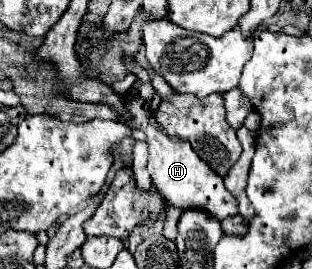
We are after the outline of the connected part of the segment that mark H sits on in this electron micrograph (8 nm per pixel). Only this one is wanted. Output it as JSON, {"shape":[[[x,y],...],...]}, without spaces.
{"shape":[[[129,95],[123,97],[123,101],[127,103],[127,111],[131,111],[131,125],[133,129],[141,129],[147,135],[147,145],[149,145],[149,173],[153,179],[153,185],[163,193],[163,197],[167,199],[169,205],[179,207],[181,211],[189,211],[189,209],[197,209],[207,213],[209,217],[223,221],[227,217],[235,217],[237,211],[237,199],[225,189],[223,179],[219,179],[219,175],[215,175],[211,171],[211,167],[207,167],[207,163],[203,163],[195,151],[191,151],[191,145],[187,143],[187,139],[181,137],[169,137],[163,127],[159,127],[159,123],[153,119],[151,115],[151,107],[143,101],[143,99],[131,99]]]}

